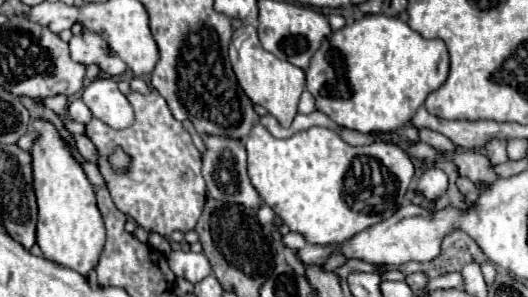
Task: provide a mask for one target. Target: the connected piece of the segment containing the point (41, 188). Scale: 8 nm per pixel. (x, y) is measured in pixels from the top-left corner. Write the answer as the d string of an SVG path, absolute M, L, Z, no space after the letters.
M38 118L32 120L30 126L38 134L30 150L34 190L38 198L36 244L40 246L46 260L58 262L80 272L82 276L88 276L96 266L106 240L104 222L96 206L96 190L90 184L80 160L74 158L72 148L50 120Z

